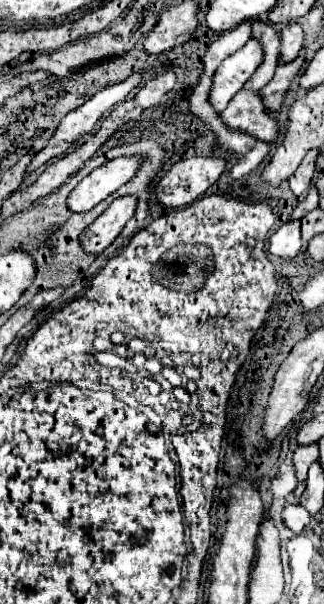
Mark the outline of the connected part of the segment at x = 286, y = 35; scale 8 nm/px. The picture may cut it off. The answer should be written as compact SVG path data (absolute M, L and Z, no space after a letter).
M288 23L282 31L280 31L280 61L282 63L290 63L298 57L302 45L304 45L304 33L302 27L298 23Z

